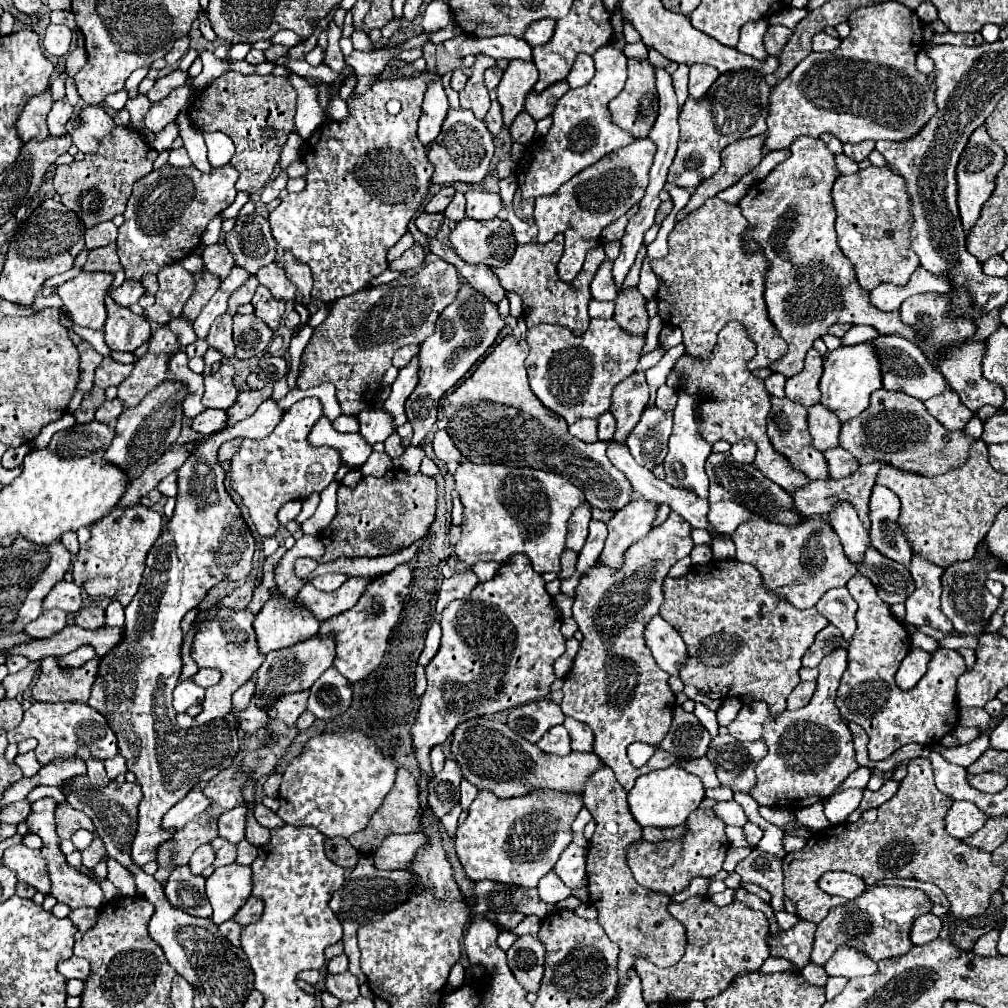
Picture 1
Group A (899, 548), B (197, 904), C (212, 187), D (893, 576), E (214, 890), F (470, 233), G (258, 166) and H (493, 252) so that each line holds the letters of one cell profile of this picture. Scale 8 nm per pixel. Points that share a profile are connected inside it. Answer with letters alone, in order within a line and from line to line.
A
B
C
D
E
F H
G

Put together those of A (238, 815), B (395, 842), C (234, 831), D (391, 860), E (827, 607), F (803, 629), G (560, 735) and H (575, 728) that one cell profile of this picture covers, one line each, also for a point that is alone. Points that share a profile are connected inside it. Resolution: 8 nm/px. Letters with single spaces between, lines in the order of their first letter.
A C
B D
E
F
G
H

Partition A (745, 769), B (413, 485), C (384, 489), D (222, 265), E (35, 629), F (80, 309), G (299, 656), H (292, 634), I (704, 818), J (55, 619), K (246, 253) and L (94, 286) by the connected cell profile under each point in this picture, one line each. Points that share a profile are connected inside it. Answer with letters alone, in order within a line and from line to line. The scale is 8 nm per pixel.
A
B C
D
E J
F L
G
H
I
K

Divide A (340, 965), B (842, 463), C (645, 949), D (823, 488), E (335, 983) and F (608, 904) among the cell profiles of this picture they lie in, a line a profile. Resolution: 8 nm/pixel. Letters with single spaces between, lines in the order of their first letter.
A
B
C F
D
E

